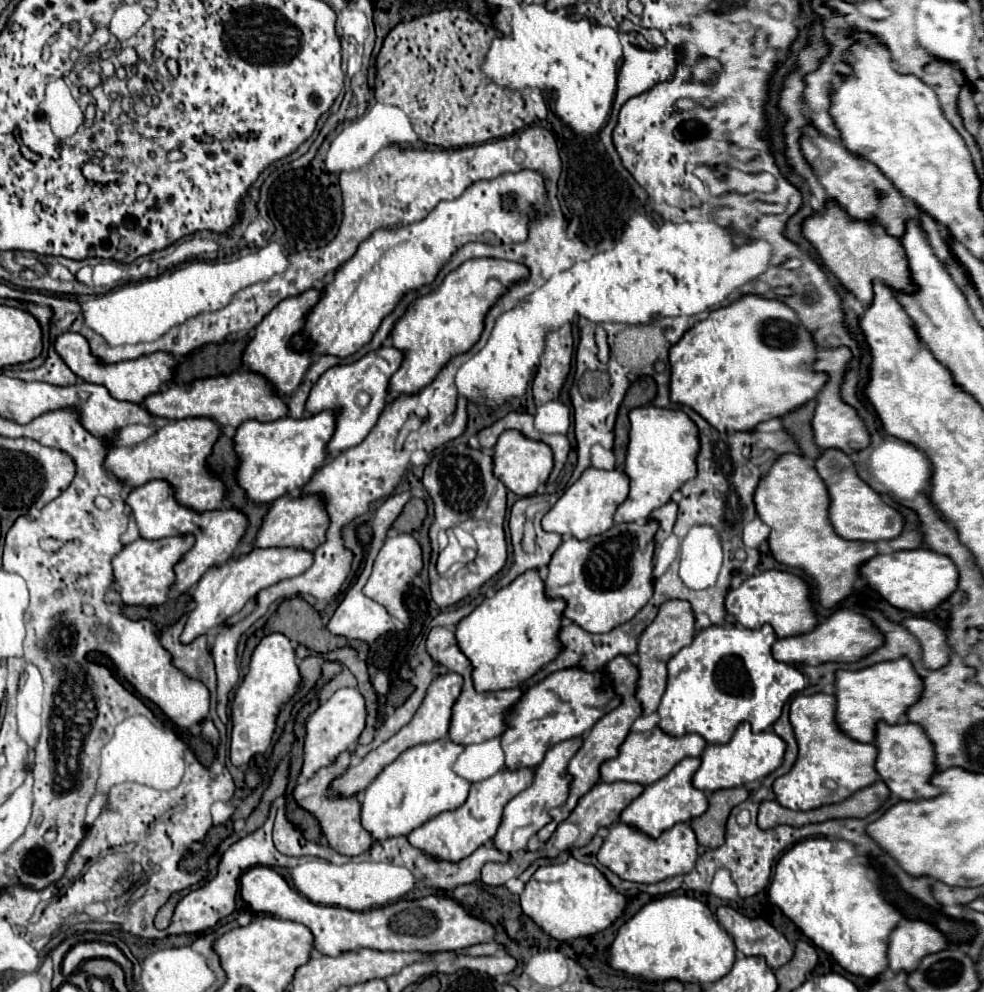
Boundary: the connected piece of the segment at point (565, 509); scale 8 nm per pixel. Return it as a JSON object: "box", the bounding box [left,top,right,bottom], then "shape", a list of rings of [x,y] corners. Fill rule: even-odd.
{"box":[541,467,629,541],"shape":[[[589,467],[579,477],[579,481],[575,481],[553,505],[553,509],[543,517],[541,521],[543,531],[559,533],[563,537],[575,537],[579,541],[601,535],[613,525],[613,513],[627,499],[627,493],[629,493],[629,485],[627,485],[627,477],[623,477],[623,471],[617,471],[617,469],[601,471],[601,469]]]}

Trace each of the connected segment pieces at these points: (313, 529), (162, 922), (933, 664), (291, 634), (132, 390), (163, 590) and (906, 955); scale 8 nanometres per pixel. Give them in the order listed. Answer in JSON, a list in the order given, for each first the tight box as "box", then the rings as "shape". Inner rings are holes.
[{"box":[247,495,327,553],"shape":[[[301,495],[301,497],[279,497],[277,501],[273,501],[267,509],[267,515],[263,517],[261,529],[257,531],[255,541],[251,543],[251,547],[247,549],[247,553],[255,547],[267,549],[267,547],[293,547],[293,549],[303,549],[303,551],[311,551],[315,549],[315,545],[319,545],[319,541],[323,541],[323,529],[327,529],[327,513],[323,513],[323,509],[319,509],[321,501],[315,495]]]},{"box":[155,893,183,929],"shape":[[[175,893],[169,897],[169,901],[157,911],[155,915],[155,927],[157,929],[165,929],[171,921],[171,915],[173,915],[173,909],[175,909],[175,901],[179,901],[179,897],[183,897],[183,893]]]},{"box":[903,617,949,669],"shape":[[[907,617],[903,625],[919,639],[923,649],[923,663],[927,669],[941,669],[949,663],[949,645],[945,631],[925,617]]]},{"box":[265,597,349,653],"shape":[[[301,597],[285,599],[269,617],[265,633],[283,633],[291,641],[301,643],[317,653],[327,653],[343,647],[343,643],[349,643],[343,637],[333,637],[327,633],[319,613]]]},{"box":[55,333,175,403],"shape":[[[79,333],[59,335],[57,341],[55,341],[55,351],[77,377],[81,377],[87,383],[103,385],[103,387],[107,387],[111,397],[115,397],[119,401],[131,401],[131,403],[139,403],[139,401],[143,401],[143,397],[159,391],[159,387],[163,383],[171,381],[173,369],[175,369],[173,355],[169,355],[169,353],[153,353],[153,355],[143,355],[143,357],[133,359],[133,361],[121,361],[121,363],[115,363],[115,365],[101,365],[89,353],[87,339]]]},{"box":[111,537,191,607],"shape":[[[167,537],[163,541],[143,541],[143,539],[137,539],[137,541],[129,543],[127,547],[123,547],[113,557],[113,561],[111,561],[111,565],[113,565],[113,577],[115,577],[115,583],[119,585],[121,601],[125,605],[145,605],[145,607],[165,603],[167,601],[167,593],[171,591],[171,581],[175,581],[173,565],[175,565],[175,561],[179,561],[179,557],[183,557],[183,553],[189,547],[191,547],[191,537]]]},{"box":[889,919,947,973],"shape":[[[903,919],[891,933],[889,939],[889,967],[893,973],[911,973],[919,967],[925,955],[939,953],[947,947],[945,937],[933,925],[925,921]]]}]

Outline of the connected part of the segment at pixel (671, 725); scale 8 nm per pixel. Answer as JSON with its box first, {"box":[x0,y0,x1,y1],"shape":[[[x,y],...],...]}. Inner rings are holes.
{"box":[659,625,807,745],"shape":[[[711,625],[709,629],[697,631],[693,643],[683,647],[675,657],[667,663],[667,689],[659,703],[659,727],[663,733],[681,737],[687,733],[701,735],[709,745],[725,745],[731,741],[739,723],[751,723],[755,733],[767,731],[781,715],[787,699],[797,695],[797,691],[805,689],[807,679],[789,663],[779,663],[771,657],[771,645],[775,643],[775,633],[771,625],[763,625],[759,631],[751,631],[739,625]]]}

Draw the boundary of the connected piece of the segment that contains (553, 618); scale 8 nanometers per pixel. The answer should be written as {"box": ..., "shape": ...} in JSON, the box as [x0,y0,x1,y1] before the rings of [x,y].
{"box":[455,571,565,693],"shape":[[[527,571],[511,585],[499,589],[493,599],[485,599],[455,627],[461,653],[471,663],[473,687],[479,693],[519,687],[533,677],[551,657],[555,657],[555,637],[565,609],[563,599],[547,599],[545,585],[537,571]]]}

